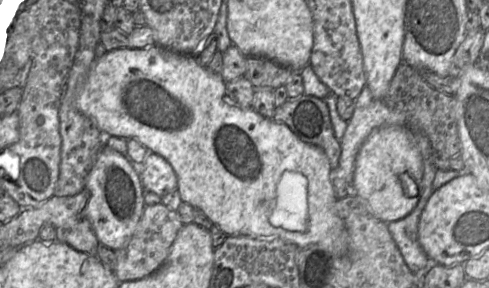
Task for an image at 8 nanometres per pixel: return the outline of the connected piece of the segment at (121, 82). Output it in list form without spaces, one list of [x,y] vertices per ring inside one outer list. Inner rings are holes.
[[[157,44],[107,51],[94,61],[76,105],[80,112],[93,120],[100,132],[136,139],[149,152],[166,159],[177,176],[177,192],[182,202],[202,210],[227,236],[278,238],[298,248],[316,244],[333,255],[348,253],[348,234],[344,219],[335,213],[337,198],[325,152],[301,141],[287,125],[265,118],[252,108],[241,108],[230,102],[221,75],[200,65],[192,55],[179,54]],[[285,171],[298,172],[308,180],[308,220],[304,232],[288,231],[269,223],[269,215],[275,207],[277,185]]]

